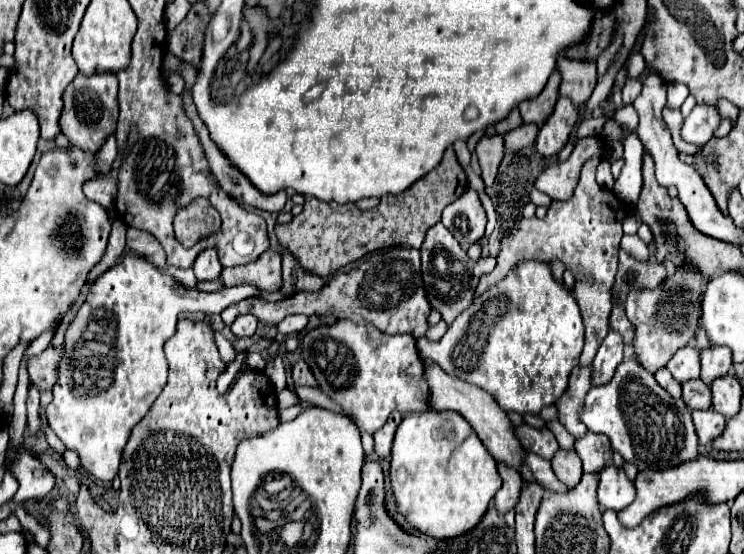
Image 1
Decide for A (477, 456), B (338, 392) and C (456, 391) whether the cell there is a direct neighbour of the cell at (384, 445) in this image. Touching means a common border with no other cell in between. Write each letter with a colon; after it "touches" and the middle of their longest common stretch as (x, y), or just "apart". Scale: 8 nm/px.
A: touches (394, 436)
B: touches (387, 419)
C: apart

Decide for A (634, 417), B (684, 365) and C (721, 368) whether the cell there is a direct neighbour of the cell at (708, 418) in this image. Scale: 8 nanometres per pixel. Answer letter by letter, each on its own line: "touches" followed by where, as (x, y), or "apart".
A: touches (695, 430)
B: apart
C: apart

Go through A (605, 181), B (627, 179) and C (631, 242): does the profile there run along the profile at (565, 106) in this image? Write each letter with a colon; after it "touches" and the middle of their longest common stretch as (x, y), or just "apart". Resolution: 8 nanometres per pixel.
A: apart
B: apart
C: apart

